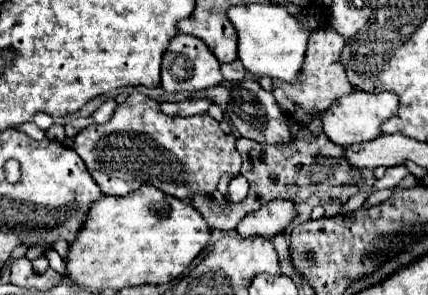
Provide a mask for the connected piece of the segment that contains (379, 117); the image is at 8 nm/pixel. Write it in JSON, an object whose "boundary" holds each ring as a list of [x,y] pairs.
{"boundary":[[[357,90],[345,96],[343,100],[337,100],[337,104],[333,104],[333,108],[329,108],[323,114],[323,132],[329,136],[329,140],[343,146],[375,140],[377,136],[381,136],[381,124],[397,112],[397,106],[399,106],[399,96],[395,96],[393,92],[373,94],[373,92]]]}

